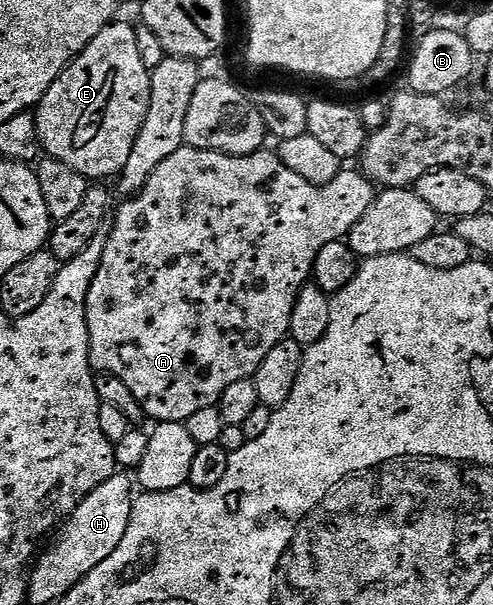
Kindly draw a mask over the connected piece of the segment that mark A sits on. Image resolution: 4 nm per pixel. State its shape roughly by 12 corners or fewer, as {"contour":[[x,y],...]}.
{"contour":[[180,147],[112,216],[89,364],[157,423],[252,379],[378,194]]}

